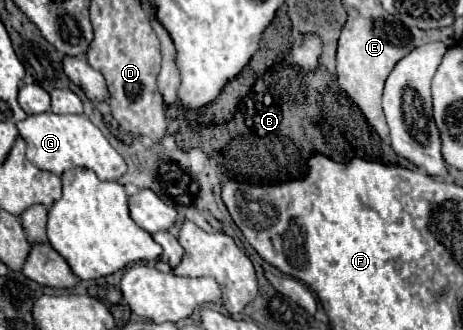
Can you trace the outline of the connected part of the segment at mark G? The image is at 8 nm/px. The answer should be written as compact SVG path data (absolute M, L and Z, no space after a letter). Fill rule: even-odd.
M53 112L31 114L23 122L19 122L17 128L27 144L25 152L27 160L41 170L61 176L65 170L81 166L93 170L99 180L119 180L127 170L125 160L107 142L101 130L83 114L67 114L67 116L59 116Z

